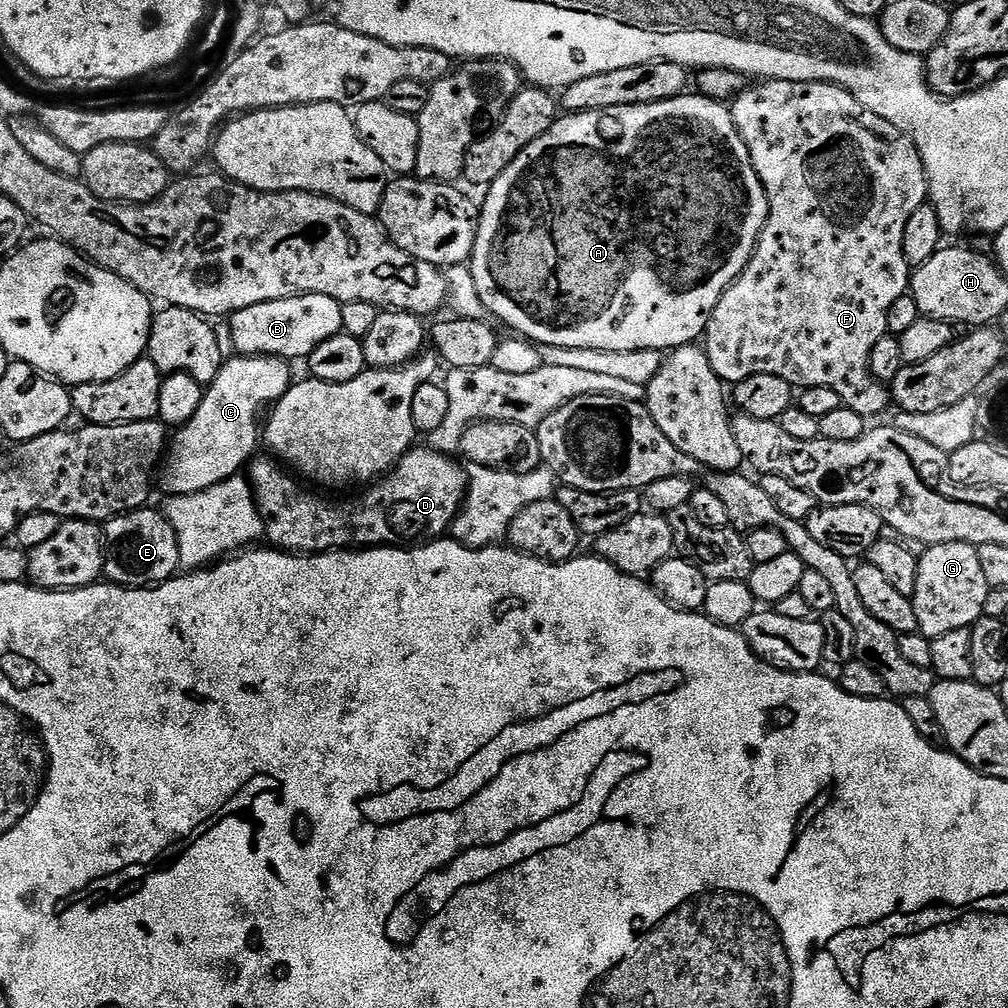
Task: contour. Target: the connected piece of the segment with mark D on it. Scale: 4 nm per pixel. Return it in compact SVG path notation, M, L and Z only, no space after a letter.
M431 446L413 447L391 472L365 491L369 492L365 494L361 504L331 504L330 501L307 492L300 488L301 481L291 471L285 470L268 454L257 455L247 465L246 479L252 485L267 543L279 551L315 554L352 550L357 546L419 546L430 540L441 539L451 529L454 518L460 512L466 491L466 472L463 467L460 469L456 462L453 457L434 451Z

